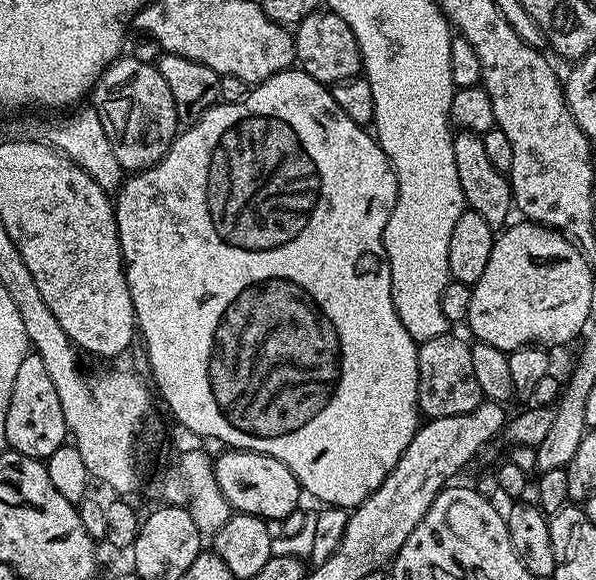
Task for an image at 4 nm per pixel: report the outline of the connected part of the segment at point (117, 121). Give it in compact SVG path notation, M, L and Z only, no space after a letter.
M120 56L104 70L93 87L93 108L99 113L101 128L113 144L113 156L124 172L138 172L155 165L169 152L181 123L173 104L173 92L165 84L158 65L139 58Z

